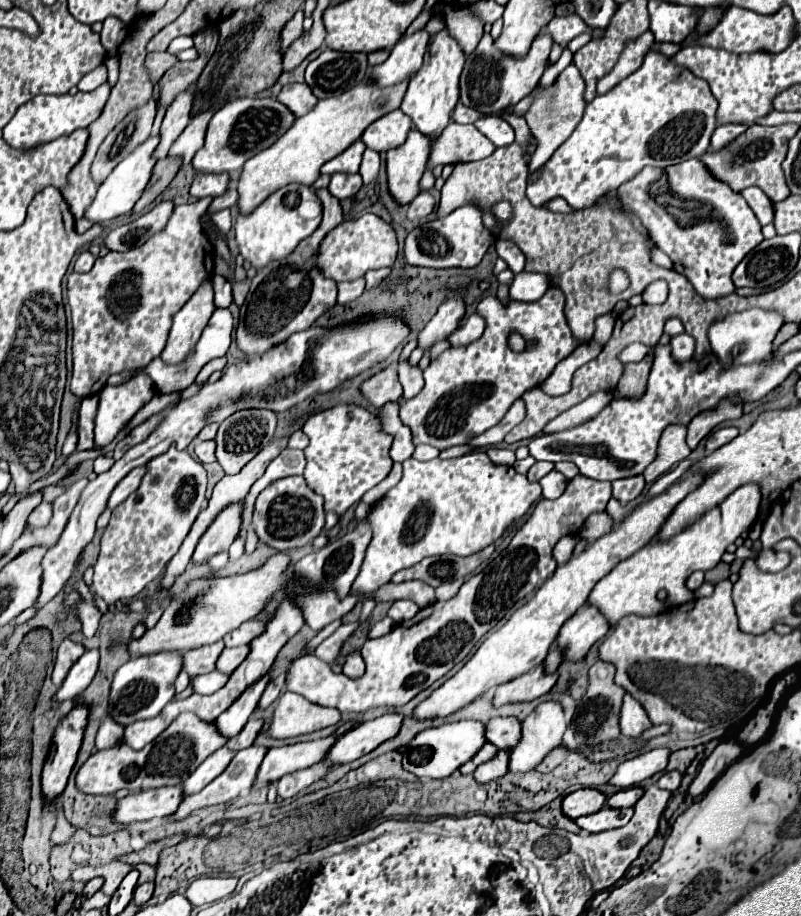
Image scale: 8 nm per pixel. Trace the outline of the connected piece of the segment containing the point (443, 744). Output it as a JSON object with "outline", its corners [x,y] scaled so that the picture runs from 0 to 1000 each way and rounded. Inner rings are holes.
{"outline":[[[572,787],[572,789],[554,789],[549,794],[537,794],[524,798],[504,820],[504,840],[517,844],[519,848],[534,850],[554,850],[564,846],[574,835],[579,835],[594,820],[607,811],[604,807],[604,789],[594,787]]]}

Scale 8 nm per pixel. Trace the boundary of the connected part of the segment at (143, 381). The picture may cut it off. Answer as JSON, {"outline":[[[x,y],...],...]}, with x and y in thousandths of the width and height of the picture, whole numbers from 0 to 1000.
{"outline":[[[172,407],[150,422],[130,422],[125,427],[125,444],[117,459],[120,486],[137,486],[170,449],[177,447],[192,431],[192,418],[182,407]]]}

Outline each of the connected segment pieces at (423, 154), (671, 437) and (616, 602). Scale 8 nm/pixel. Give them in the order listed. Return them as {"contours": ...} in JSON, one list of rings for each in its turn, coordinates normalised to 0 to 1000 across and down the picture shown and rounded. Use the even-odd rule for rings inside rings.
{"contours":[[[[512,143],[509,154],[482,167],[484,209],[487,213],[507,213],[497,224],[509,224],[524,211],[524,195],[537,169],[537,152],[524,143]]],[[[836,464],[821,486],[819,501],[809,508],[804,514],[806,527],[816,527],[824,519],[834,516],[844,505],[856,501],[861,497],[861,490],[856,486],[856,466],[851,464]]],[[[931,527],[921,532],[901,547],[901,553],[896,551],[894,556],[881,558],[874,567],[869,567],[846,584],[836,588],[814,591],[804,595],[799,602],[794,602],[789,608],[777,612],[774,617],[769,617],[754,632],[744,636],[734,658],[747,660],[749,667],[762,678],[762,682],[769,682],[777,674],[787,669],[819,671],[836,665],[834,658],[844,663],[864,656],[866,647],[856,643],[856,632],[861,630],[861,626],[884,623],[899,615],[899,608],[904,606],[906,597],[916,593],[929,580],[934,580],[944,569],[950,544],[949,532],[943,527]],[[824,643],[834,647],[834,658],[824,658],[819,654]]]]}

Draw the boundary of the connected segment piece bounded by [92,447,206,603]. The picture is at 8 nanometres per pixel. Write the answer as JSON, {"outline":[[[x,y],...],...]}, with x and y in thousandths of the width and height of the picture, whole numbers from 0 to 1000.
{"outline":[[[212,488],[205,497],[192,499],[185,505],[185,516],[180,519],[175,534],[167,536],[155,549],[150,549],[140,558],[140,567],[127,584],[127,599],[122,612],[117,617],[117,636],[115,636],[117,647],[127,652],[132,658],[157,656],[177,647],[185,641],[185,636],[190,636],[207,621],[210,612],[225,599],[242,567],[250,560],[250,553],[255,549],[255,538],[257,538],[257,514],[252,505],[242,503],[232,492],[222,492],[220,488]]]}

